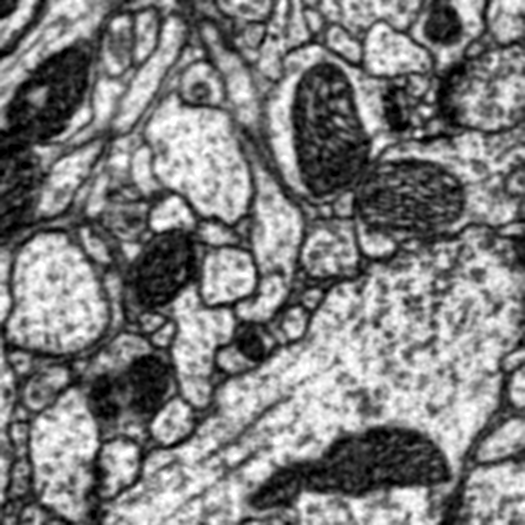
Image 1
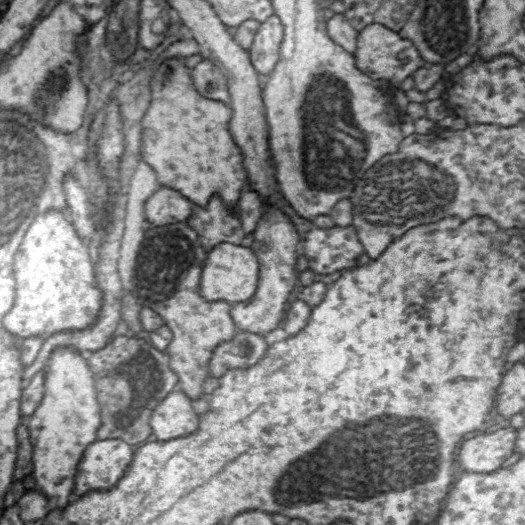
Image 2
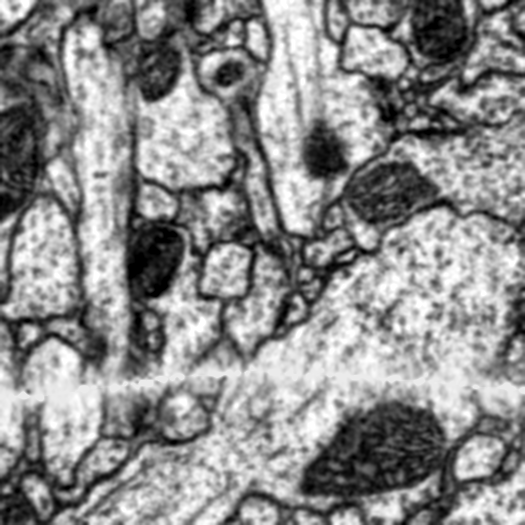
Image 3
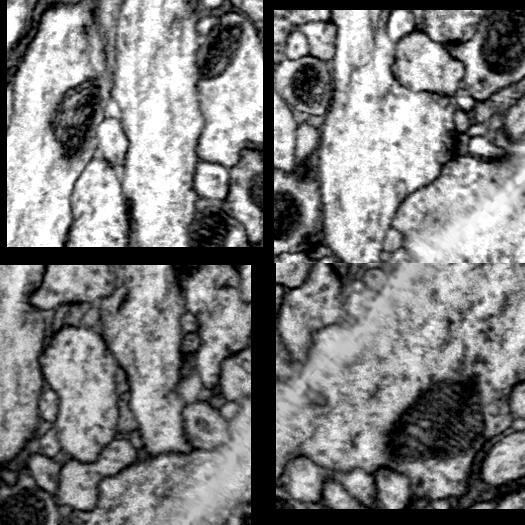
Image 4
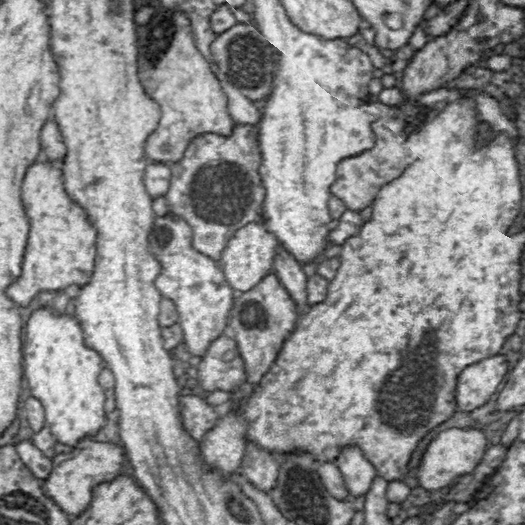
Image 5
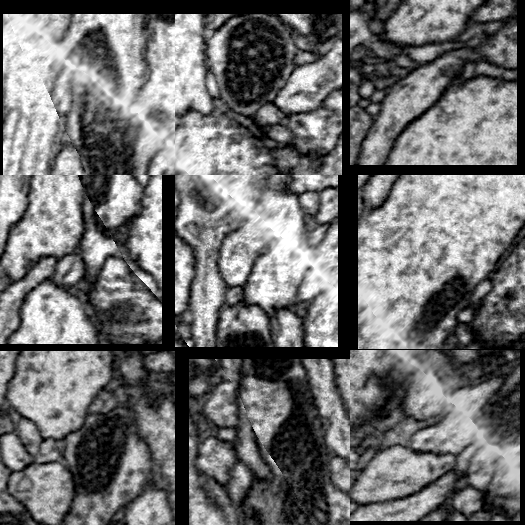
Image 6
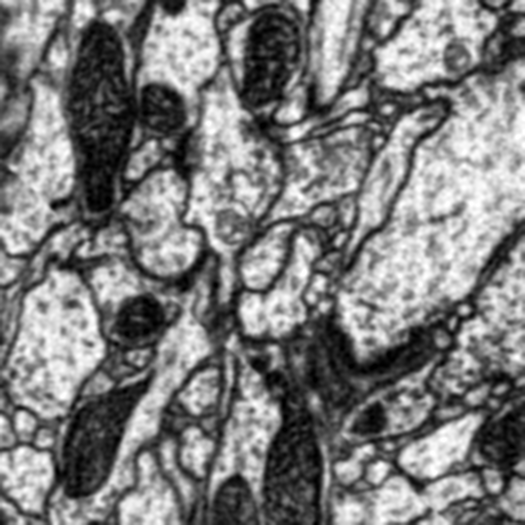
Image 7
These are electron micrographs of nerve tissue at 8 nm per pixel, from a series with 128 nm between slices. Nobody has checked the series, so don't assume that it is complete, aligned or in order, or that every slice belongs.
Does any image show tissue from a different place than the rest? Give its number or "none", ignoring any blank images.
none

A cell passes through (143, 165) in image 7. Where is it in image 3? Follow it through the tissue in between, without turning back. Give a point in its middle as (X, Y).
(154, 202)

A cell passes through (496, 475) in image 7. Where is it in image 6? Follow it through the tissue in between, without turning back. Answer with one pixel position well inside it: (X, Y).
(480, 474)

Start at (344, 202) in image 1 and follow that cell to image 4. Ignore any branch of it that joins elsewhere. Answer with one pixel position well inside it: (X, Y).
(393, 240)

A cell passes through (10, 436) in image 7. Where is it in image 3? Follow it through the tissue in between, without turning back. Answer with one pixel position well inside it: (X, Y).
(39, 493)

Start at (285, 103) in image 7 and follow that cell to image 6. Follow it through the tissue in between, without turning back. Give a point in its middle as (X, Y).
(312, 83)

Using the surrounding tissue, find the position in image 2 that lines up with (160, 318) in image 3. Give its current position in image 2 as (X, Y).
(166, 318)

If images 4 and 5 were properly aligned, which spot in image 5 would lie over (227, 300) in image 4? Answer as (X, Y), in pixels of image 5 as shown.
(204, 288)

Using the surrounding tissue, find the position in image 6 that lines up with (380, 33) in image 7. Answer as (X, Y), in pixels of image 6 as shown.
(366, 9)

